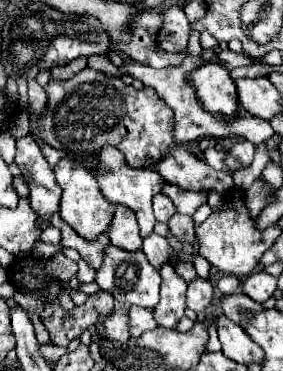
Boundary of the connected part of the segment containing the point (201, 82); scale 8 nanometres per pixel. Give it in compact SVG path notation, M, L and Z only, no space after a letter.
M204 63L190 73L190 83L208 113L234 117L238 109L236 85L224 65Z

